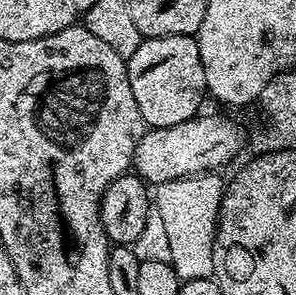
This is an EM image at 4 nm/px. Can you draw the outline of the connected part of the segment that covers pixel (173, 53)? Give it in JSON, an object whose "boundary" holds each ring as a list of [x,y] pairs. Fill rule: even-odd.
{"boundary":[[[167,35],[157,39],[145,38],[138,45],[134,55],[127,59],[130,89],[134,89],[134,101],[138,101],[138,110],[142,113],[149,128],[178,125],[187,119],[201,114],[200,107],[206,100],[206,73],[202,69],[202,57],[195,38],[190,35]]]}

